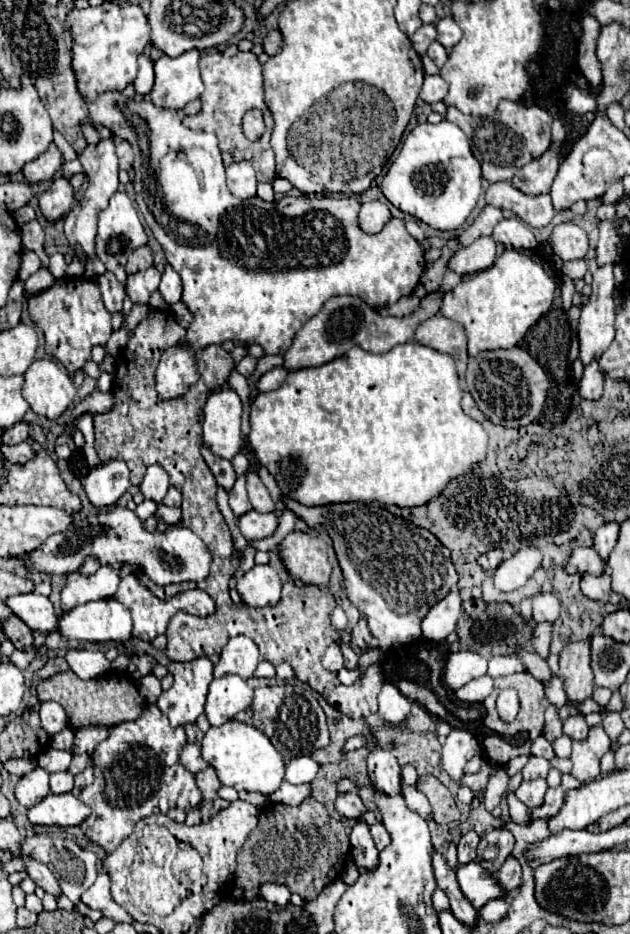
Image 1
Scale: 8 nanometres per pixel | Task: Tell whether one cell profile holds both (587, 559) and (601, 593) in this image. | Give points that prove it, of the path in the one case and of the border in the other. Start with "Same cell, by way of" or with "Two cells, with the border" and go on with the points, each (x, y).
Two cells, with the border (583, 575), (589, 573), (591, 574), (591, 576), (601, 576), (601, 574), (605, 572), (606, 567)

